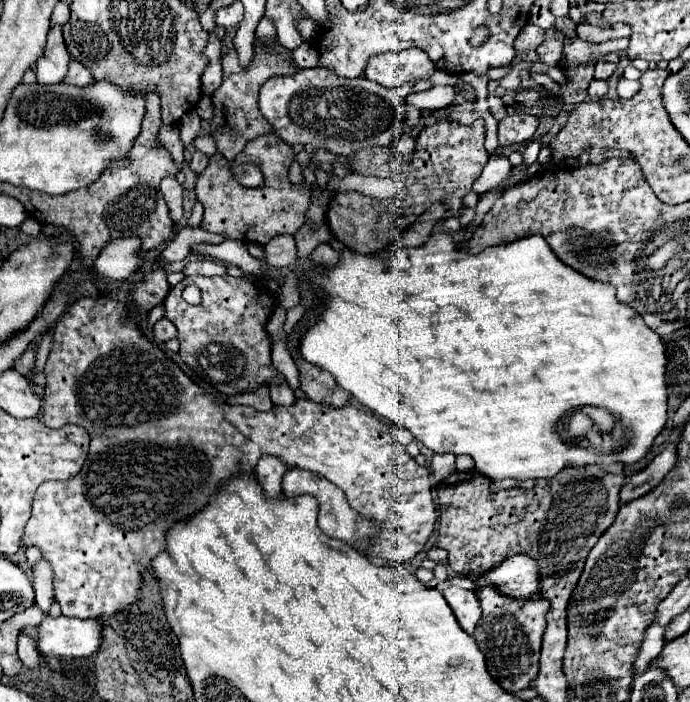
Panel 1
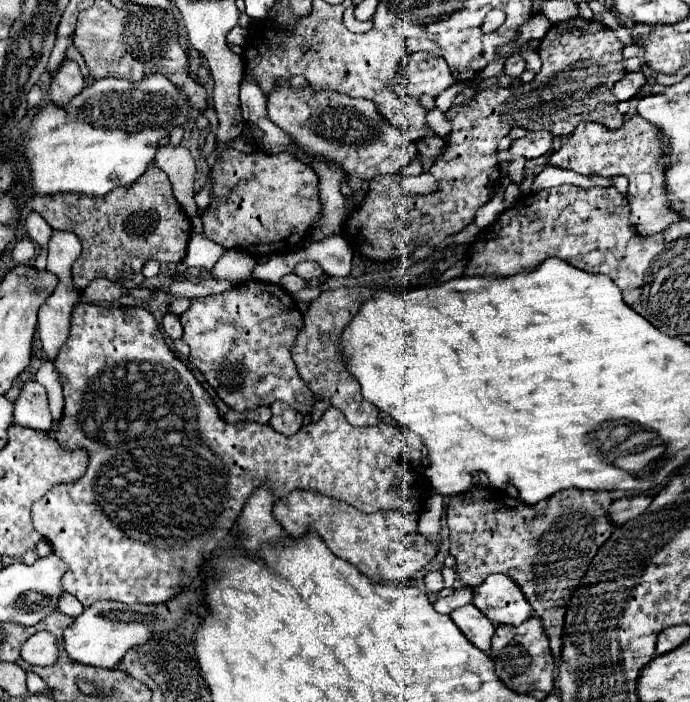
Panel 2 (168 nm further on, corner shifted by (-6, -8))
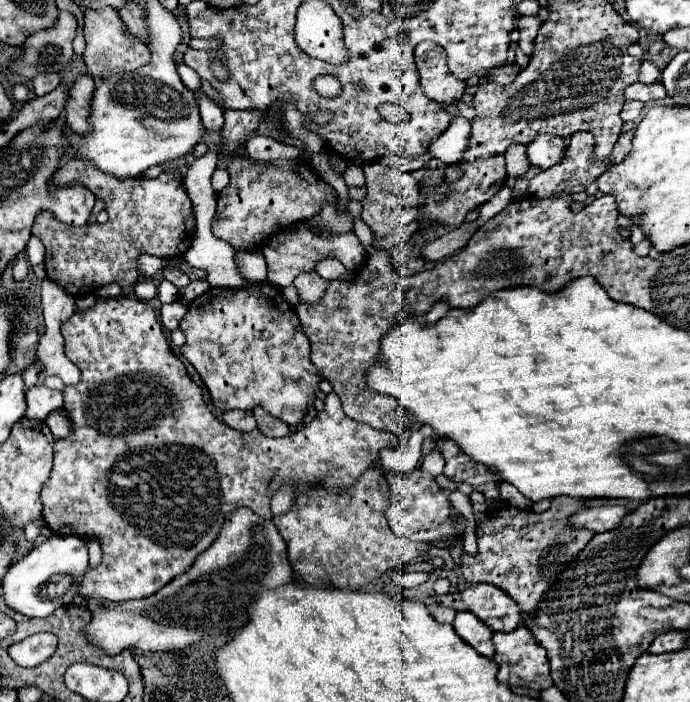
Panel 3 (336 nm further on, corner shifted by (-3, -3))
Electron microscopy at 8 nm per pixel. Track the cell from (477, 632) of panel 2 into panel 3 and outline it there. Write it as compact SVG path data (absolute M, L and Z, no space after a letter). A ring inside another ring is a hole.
M458 611L452 625L454 625L456 633L468 645L472 645L480 655L484 655L484 657L492 657L494 655L492 629L488 629L486 623L482 623L476 615L472 615L468 611Z

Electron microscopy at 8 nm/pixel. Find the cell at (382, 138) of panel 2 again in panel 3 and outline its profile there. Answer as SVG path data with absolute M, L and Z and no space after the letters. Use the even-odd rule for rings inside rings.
M224 111L224 129L222 129L222 147L226 153L234 153L258 127L262 121L260 111Z

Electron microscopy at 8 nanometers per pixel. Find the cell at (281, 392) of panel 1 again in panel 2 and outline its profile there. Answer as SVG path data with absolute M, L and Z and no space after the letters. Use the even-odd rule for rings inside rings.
M275 402L275 404L271 404L269 426L275 428L279 434L291 436L303 426L303 416L297 410L293 410L291 406L287 406L285 402Z

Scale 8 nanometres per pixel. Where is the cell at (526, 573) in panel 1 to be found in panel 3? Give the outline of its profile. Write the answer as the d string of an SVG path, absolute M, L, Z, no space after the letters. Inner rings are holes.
M478 583L458 593L446 593L436 597L440 603L454 607L456 611L472 611L492 631L514 631L522 623L522 613L516 601L492 583Z

